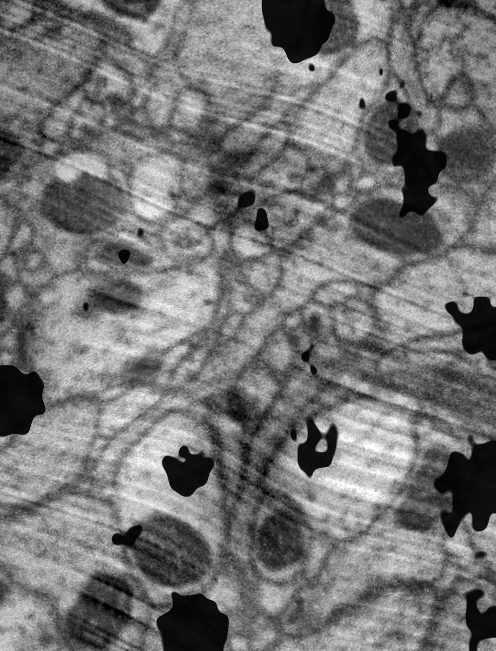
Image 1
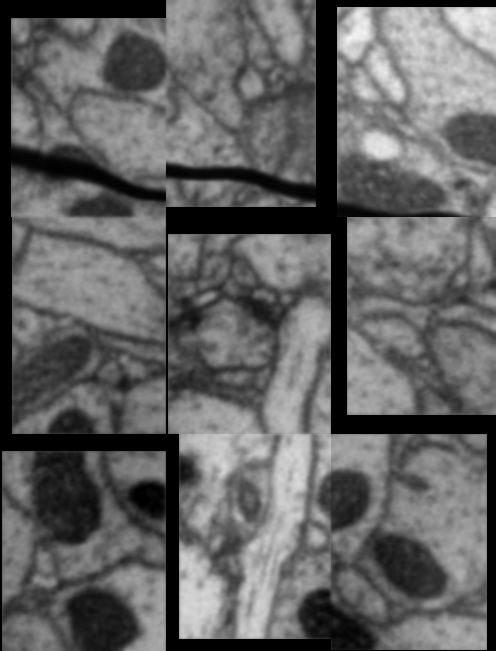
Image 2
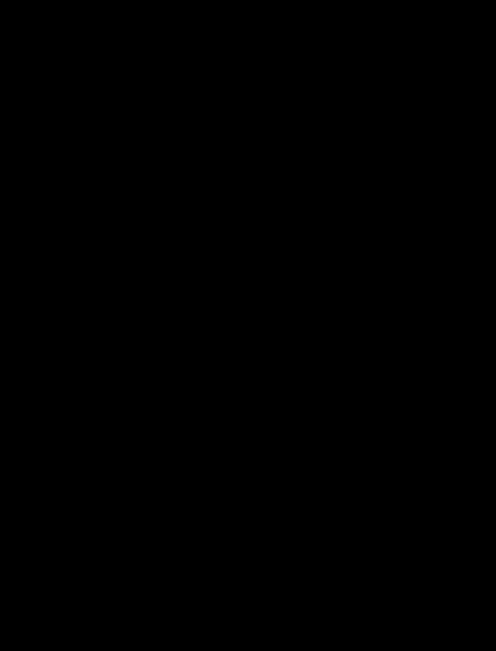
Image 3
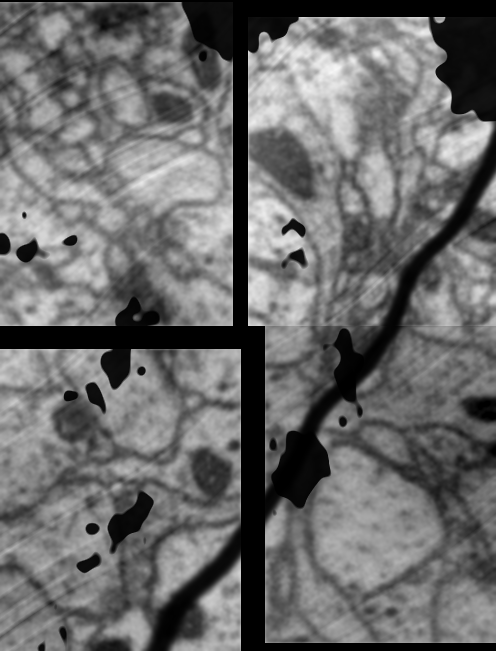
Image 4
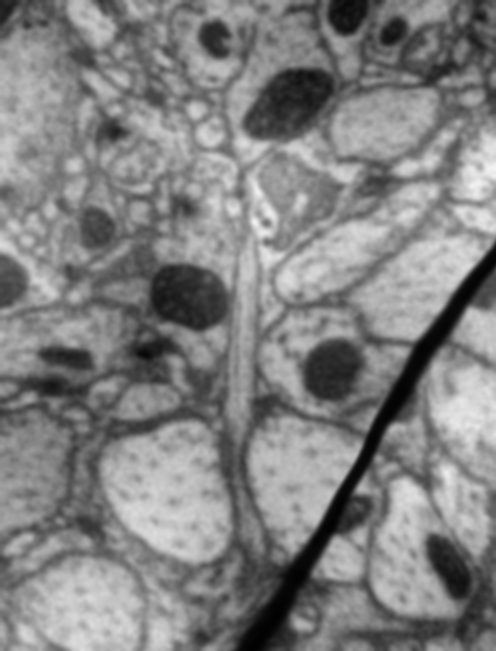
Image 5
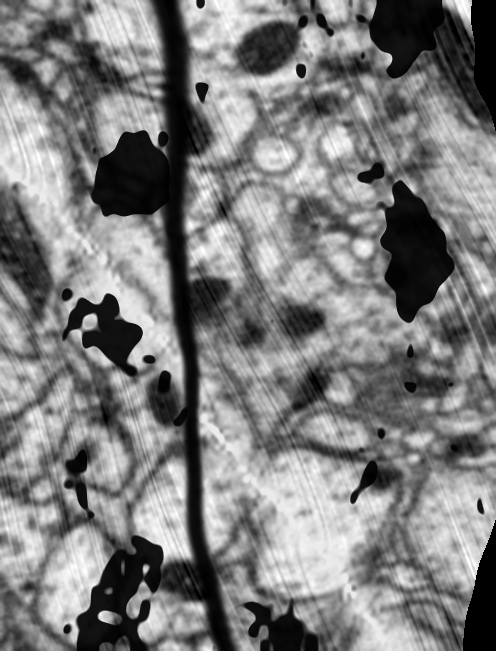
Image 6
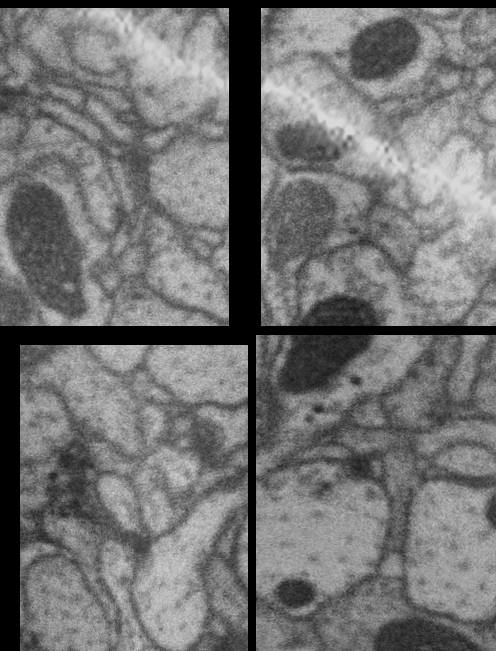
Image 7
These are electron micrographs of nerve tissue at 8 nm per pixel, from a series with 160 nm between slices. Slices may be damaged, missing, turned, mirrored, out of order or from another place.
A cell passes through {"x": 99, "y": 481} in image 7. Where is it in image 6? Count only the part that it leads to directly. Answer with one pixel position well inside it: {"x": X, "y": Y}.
{"x": 115, "y": 519}

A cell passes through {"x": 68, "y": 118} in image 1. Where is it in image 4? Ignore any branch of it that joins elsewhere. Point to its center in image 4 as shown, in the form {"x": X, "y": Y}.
{"x": 469, "y": 138}

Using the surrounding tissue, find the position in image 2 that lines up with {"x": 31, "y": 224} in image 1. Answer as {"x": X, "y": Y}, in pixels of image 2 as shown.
{"x": 444, "y": 203}

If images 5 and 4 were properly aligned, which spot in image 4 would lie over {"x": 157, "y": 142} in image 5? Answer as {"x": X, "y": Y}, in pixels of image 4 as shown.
{"x": 413, "y": 222}

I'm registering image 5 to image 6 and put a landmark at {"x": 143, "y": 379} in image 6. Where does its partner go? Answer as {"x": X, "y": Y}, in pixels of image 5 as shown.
{"x": 360, "y": 353}

